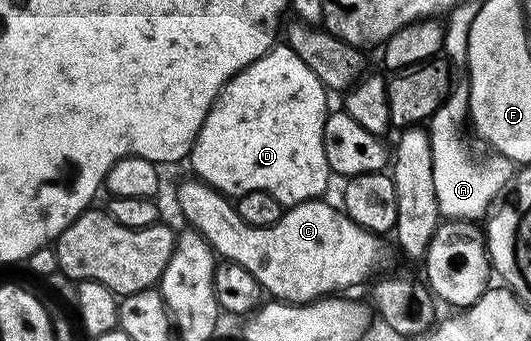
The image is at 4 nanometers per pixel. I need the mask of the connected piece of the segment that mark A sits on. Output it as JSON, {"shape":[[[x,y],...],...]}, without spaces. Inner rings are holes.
{"shape":[[[456,84],[429,119],[433,147],[433,187],[440,214],[447,219],[475,219],[471,217],[478,213],[486,214],[492,208],[491,200],[503,188],[506,190],[513,181],[513,163],[507,157],[497,152],[483,158],[471,154],[471,149],[463,138],[463,124],[466,126],[468,121],[469,89],[466,84]]]}

